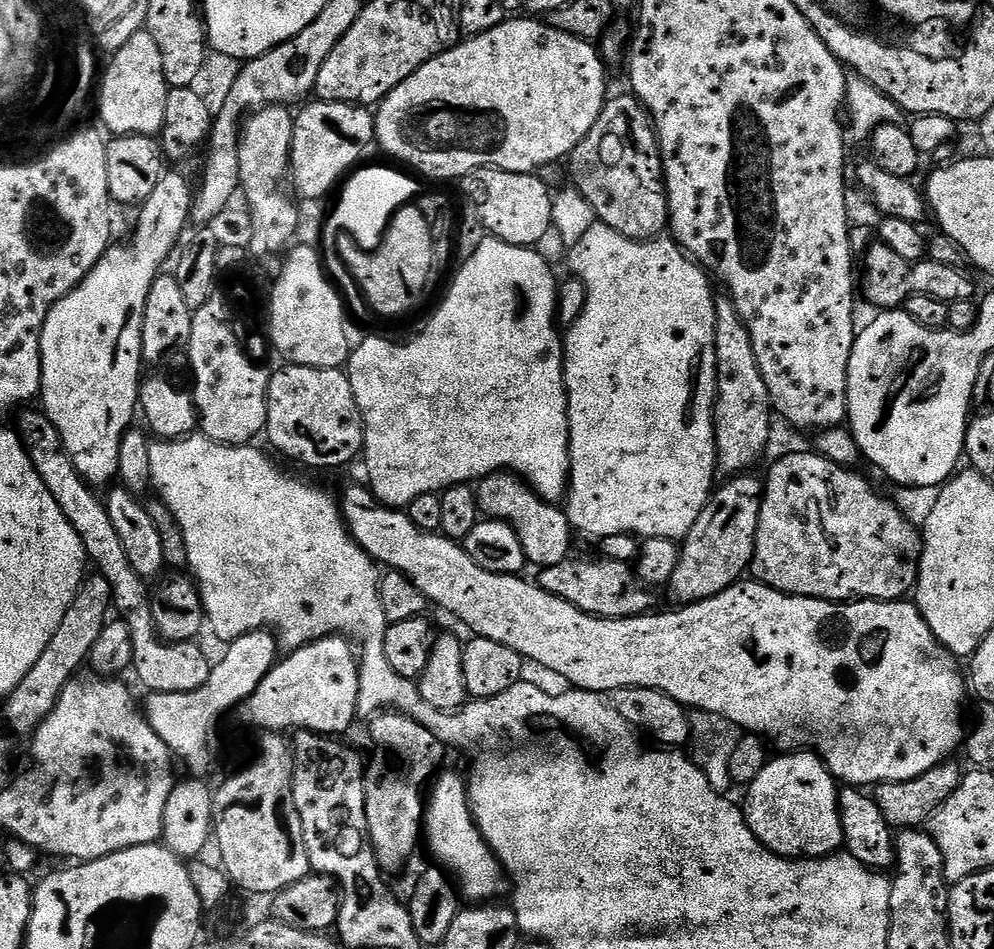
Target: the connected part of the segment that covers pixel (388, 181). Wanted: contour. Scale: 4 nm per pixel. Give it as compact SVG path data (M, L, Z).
M363 168L353 171L343 181L339 189L340 201L329 214L328 225L324 228L322 256L325 261L332 260L333 266L338 270L346 269L343 240L348 240L348 244L352 244L352 248L362 254L380 252L380 248L384 248L384 242L388 241L386 230L392 225L392 217L411 201L408 200L412 196L410 177L403 176L392 168Z

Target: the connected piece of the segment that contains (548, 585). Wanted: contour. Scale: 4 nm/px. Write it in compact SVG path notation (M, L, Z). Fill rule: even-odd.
M569 558L558 562L558 566L539 569L538 583L546 594L570 602L578 610L591 616L607 620L625 620L631 616L649 615L657 607L656 596L651 587L640 579L637 569L626 562L600 560L575 560Z

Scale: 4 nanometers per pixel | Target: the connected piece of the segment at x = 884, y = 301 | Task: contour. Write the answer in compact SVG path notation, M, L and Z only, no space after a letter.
M876 242L864 256L864 296L876 310L896 310L904 305L909 296L933 296L936 300L951 302L971 300L972 284L963 276L960 268L942 266L929 260L907 260L894 254L890 246Z

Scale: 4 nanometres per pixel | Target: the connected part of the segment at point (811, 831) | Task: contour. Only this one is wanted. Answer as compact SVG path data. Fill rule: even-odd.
M792 750L780 757L769 759L768 763L747 785L748 805L742 811L752 833L756 835L772 852L789 858L816 860L820 856L833 855L844 848L844 835L840 821L840 798L838 781L829 772L823 760L811 750Z

